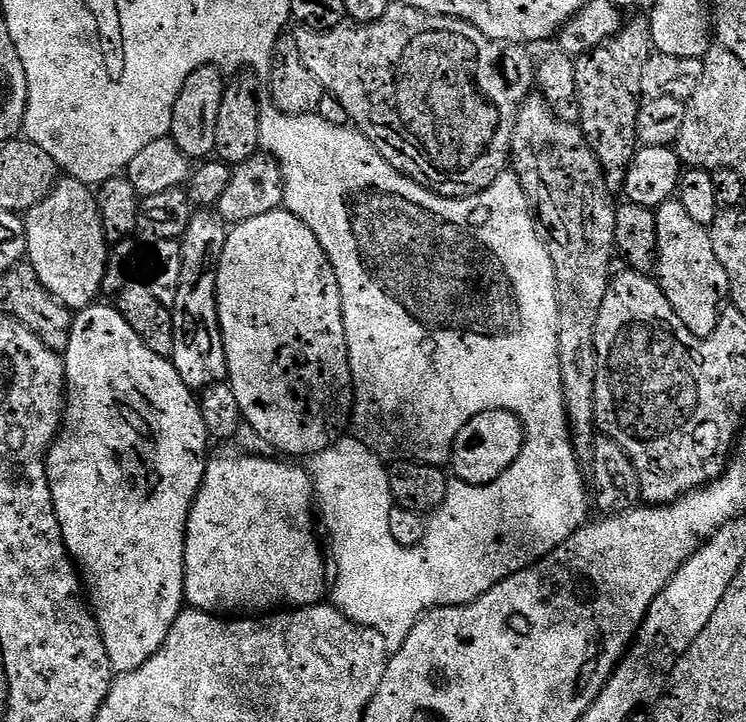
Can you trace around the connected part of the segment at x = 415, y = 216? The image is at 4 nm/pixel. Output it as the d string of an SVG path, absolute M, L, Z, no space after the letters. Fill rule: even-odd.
M265 107L260 113L260 148L279 165L280 175L286 185L283 207L302 222L306 222L306 226L310 226L322 250L328 255L332 272L336 275L340 287L340 309L344 319L346 372L348 368L352 375L352 396L356 399L352 404L352 424L356 427L361 442L365 444L358 440L340 440L337 444L336 441L329 443L327 448L315 453L310 460L312 491L318 505L319 519L320 516L324 519L324 528L328 531L328 544L332 547L330 560L331 563L332 560L336 563L336 577L333 580L331 577L330 580L331 603L345 618L359 624L361 629L369 633L377 632L380 636L389 636L393 642L399 642L408 635L408 629L425 610L471 604L482 593L490 591L502 578L501 574L507 573L513 567L511 564L523 548L534 547L536 540L565 541L573 530L589 519L587 489L568 426L560 369L556 366L556 329L553 313L548 313L550 261L545 241L534 223L533 209L528 206L528 195L515 175L507 174L501 180L494 181L489 188L484 186L471 194L441 194L425 188L423 184L392 168L390 162L386 162L379 150L355 127L343 128L340 124L331 124L320 116L312 115L316 114L292 116L289 112L277 112L275 107ZM494 408L512 412L521 424L521 448L512 464L488 484L453 483L453 488L451 485L445 491L443 500L431 513L432 521L427 521L421 540L412 547L396 543L388 526L389 513L394 506L389 490L388 468L368 448L385 448L388 452L413 452L416 455L413 457L416 458L432 458L428 456L434 455L439 448L447 449L451 445L457 430L464 425L465 414L477 416L480 412L489 412Z

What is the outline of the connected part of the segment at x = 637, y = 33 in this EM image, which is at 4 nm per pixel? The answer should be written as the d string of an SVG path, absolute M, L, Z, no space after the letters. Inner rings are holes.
M625 23L614 36L600 43L597 48L589 48L583 56L575 57L576 69L576 101L580 107L578 127L584 133L584 139L594 150L598 150L598 159L603 171L619 173L626 164L626 154L620 149L620 140L616 136L608 136L611 132L624 132L633 127L634 105L638 92L638 73L644 60L650 55L650 37L645 25Z

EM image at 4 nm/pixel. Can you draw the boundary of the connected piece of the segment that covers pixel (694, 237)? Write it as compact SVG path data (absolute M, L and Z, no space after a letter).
M668 199L655 209L656 215L656 255L655 275L669 306L678 314L683 325L696 337L704 339L716 329L719 319L720 298L725 295L728 279L714 258L714 248L710 246L708 228L694 222L686 210L682 210L679 200Z

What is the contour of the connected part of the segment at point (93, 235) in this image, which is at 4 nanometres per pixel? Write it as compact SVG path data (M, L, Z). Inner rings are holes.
M57 179L48 195L28 209L23 222L26 260L42 287L65 308L91 308L102 292L98 264L96 268L96 239L101 239L102 225L93 189L81 180Z

